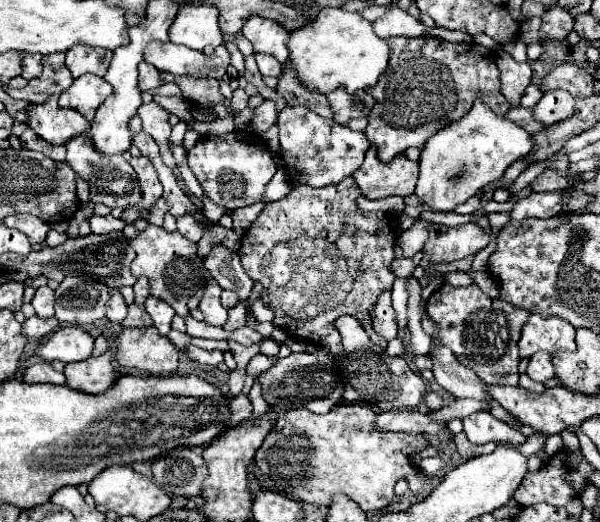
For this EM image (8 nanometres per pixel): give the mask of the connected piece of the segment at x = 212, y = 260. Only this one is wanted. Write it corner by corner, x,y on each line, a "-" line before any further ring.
216,246
206,256
204,264
210,270
212,278
220,284
220,288
234,290
240,300
248,300
248,294
254,286
254,280
244,272
236,252
222,248
222,246

